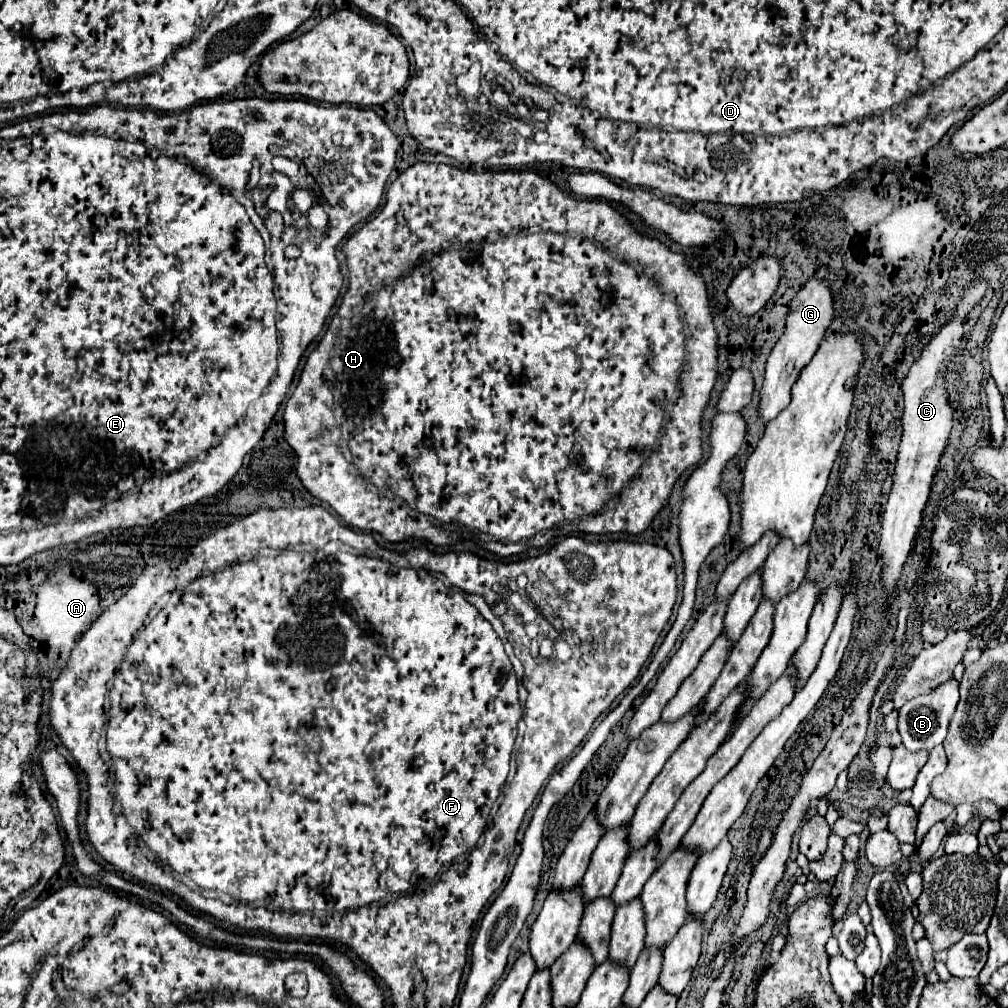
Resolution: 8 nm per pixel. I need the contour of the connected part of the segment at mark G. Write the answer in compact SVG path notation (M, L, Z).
M811 276L791 300L787 322L785 322L785 332L773 346L773 352L767 360L767 374L763 380L761 404L759 404L759 416L763 422L773 420L783 408L787 408L787 404L791 402L791 384L797 380L805 364L811 362L833 318L835 318L835 308L833 308L833 294L831 294L829 284L821 278Z

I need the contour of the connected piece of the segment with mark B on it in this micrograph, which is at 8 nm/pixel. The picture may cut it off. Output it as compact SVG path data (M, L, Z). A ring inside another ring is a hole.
M955 678L947 680L945 684L941 684L939 688L935 688L933 692L929 694L923 694L923 696L917 696L913 700L909 700L901 710L899 710L899 734L903 738L903 746L909 750L909 752L919 752L919 750L931 750L935 746L939 746L945 736L947 736L947 728L949 728L949 722L955 714L955 706L959 702L959 684Z

